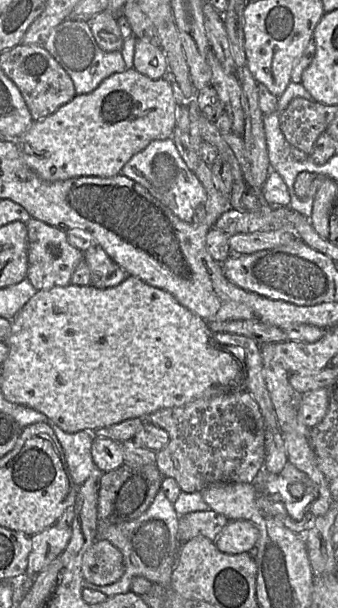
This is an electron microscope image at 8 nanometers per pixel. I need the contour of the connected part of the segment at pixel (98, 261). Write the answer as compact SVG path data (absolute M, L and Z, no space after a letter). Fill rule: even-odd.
M100 247L93 254L84 254L83 260L90 272L90 285L95 288L115 287L128 277L128 274Z

